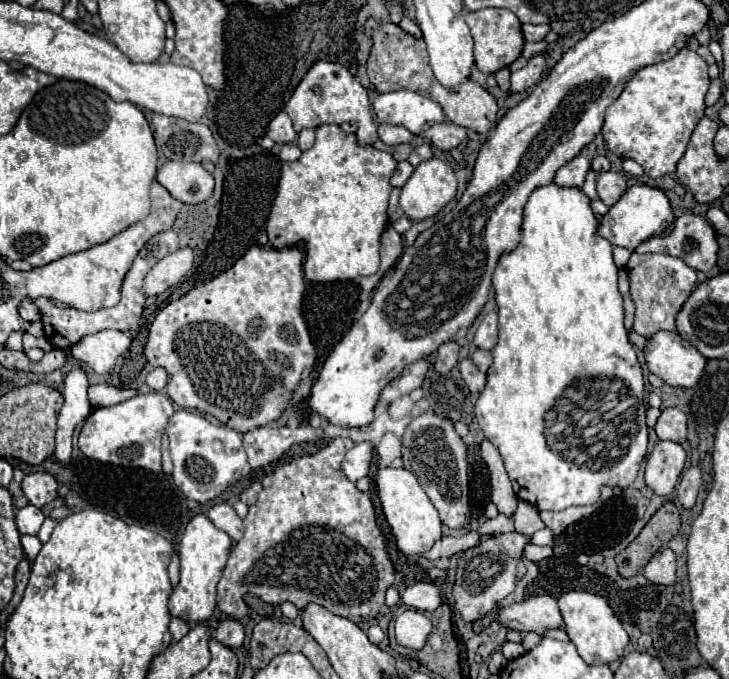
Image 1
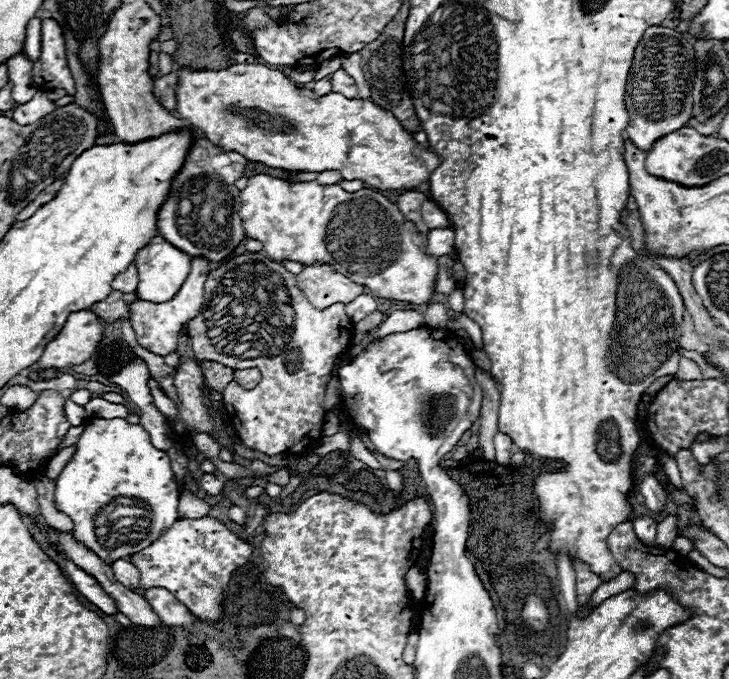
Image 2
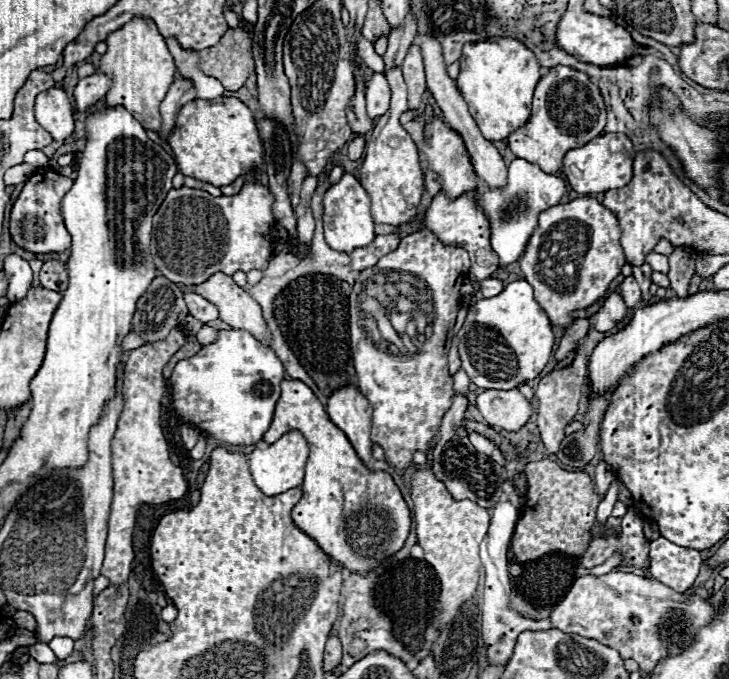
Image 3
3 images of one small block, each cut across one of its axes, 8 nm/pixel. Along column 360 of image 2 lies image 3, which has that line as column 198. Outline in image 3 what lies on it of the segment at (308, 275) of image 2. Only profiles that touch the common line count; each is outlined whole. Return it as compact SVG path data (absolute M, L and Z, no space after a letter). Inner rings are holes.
M216 272L206 282L192 286L192 290L214 302L220 310L222 322L226 322L230 328L250 330L262 344L270 342L272 334L266 326L262 308L244 288L236 286L230 276Z

